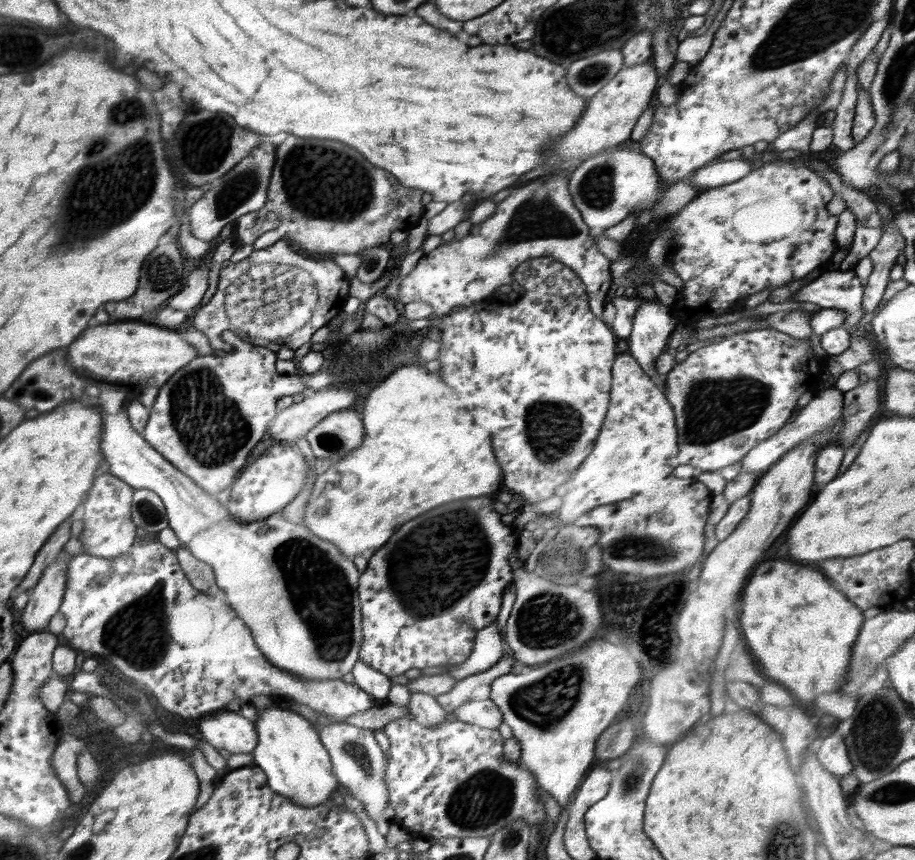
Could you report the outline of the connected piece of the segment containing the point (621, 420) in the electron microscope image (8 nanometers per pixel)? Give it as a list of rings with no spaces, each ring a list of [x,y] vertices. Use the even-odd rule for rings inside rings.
[[[618,354],[611,368],[612,382],[610,404],[594,449],[586,456],[583,464],[574,471],[572,478],[565,482],[566,492],[561,494],[562,505],[557,510],[560,526],[576,522],[578,517],[600,505],[632,498],[638,492],[650,488],[660,480],[672,475],[680,453],[674,410],[664,394],[663,388],[647,375],[632,355]]]

